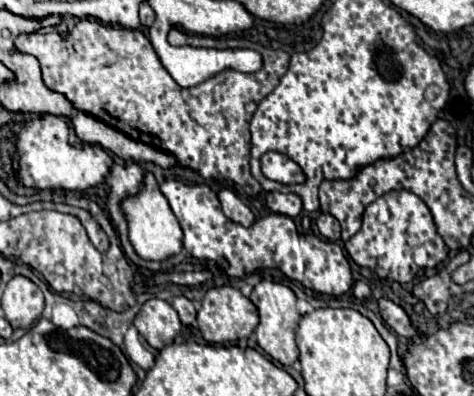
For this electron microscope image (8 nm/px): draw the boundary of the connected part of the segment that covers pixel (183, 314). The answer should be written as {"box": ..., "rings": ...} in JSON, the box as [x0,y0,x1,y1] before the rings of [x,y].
{"box":[172,296,196,326],"rings":[[[176,296],[172,300],[172,306],[178,312],[182,324],[186,324],[186,326],[194,326],[196,324],[196,308],[186,296]]]}

